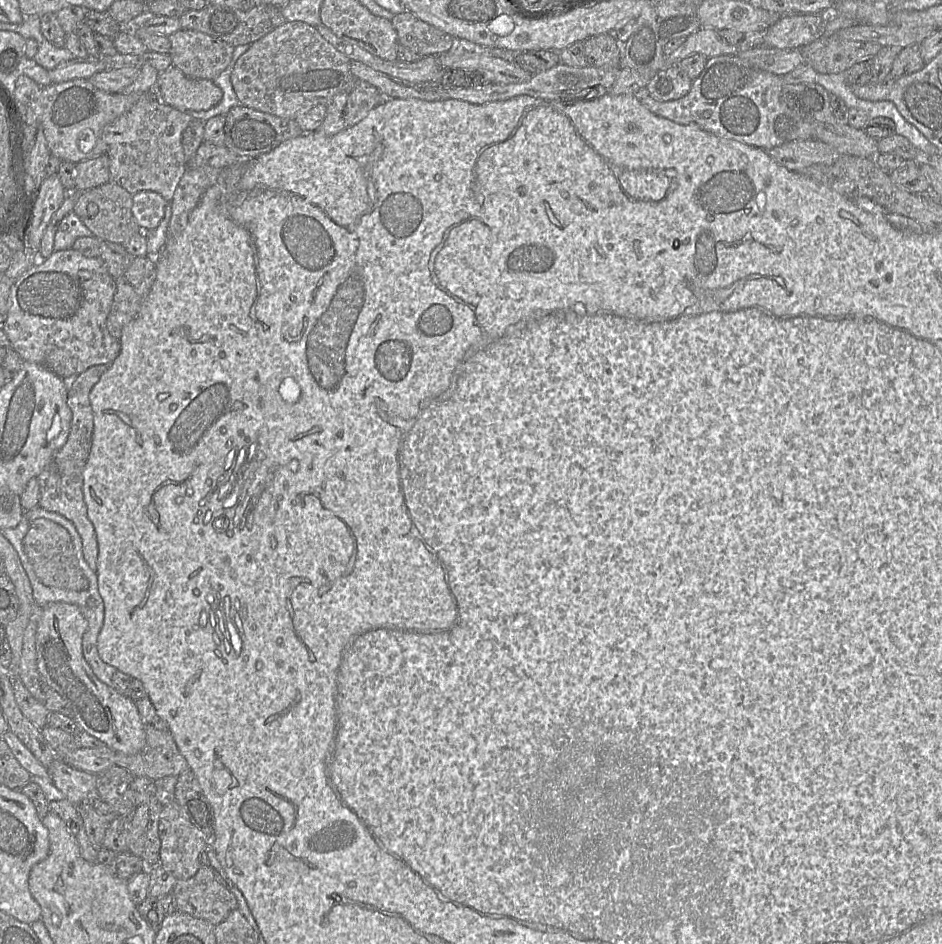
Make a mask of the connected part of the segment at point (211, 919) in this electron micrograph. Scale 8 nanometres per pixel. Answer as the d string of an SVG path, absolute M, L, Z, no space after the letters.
M203 864L191 878L177 880L171 894L175 911L206 920L214 926L238 908L235 895Z

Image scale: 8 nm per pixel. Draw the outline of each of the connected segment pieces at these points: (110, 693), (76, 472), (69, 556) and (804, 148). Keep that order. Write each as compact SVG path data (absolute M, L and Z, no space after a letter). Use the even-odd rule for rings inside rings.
M56 602L39 609L36 630L37 667L44 681L73 711L73 720L89 735L102 741L114 752L139 753L146 744L145 725L135 701L101 682L82 652L82 637L88 622L73 604Z
M98 364L80 373L67 393L67 404L72 412L71 427L66 443L53 455L45 469L37 476L40 486L39 506L73 523L82 541L83 556L94 572L97 571L98 543L94 527L88 518L83 495L83 471L92 443L94 426L89 394L107 366Z
M45 518L35 519L23 539L23 547L38 579L48 587L84 591L88 580L79 567L72 539L66 529Z
M815 139L790 141L765 151L794 172L813 165L830 165L841 156L830 145Z

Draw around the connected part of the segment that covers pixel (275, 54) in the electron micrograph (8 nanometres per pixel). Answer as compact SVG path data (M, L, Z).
M301 21L285 22L253 42L235 63L231 82L240 104L282 118L295 119L334 95L351 91L357 80L350 71L350 59L336 50L315 27Z

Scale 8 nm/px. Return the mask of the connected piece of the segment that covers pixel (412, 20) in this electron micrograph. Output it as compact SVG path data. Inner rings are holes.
M410 11L394 15L391 23L398 43L422 56L440 55L449 51L458 38L420 20Z

